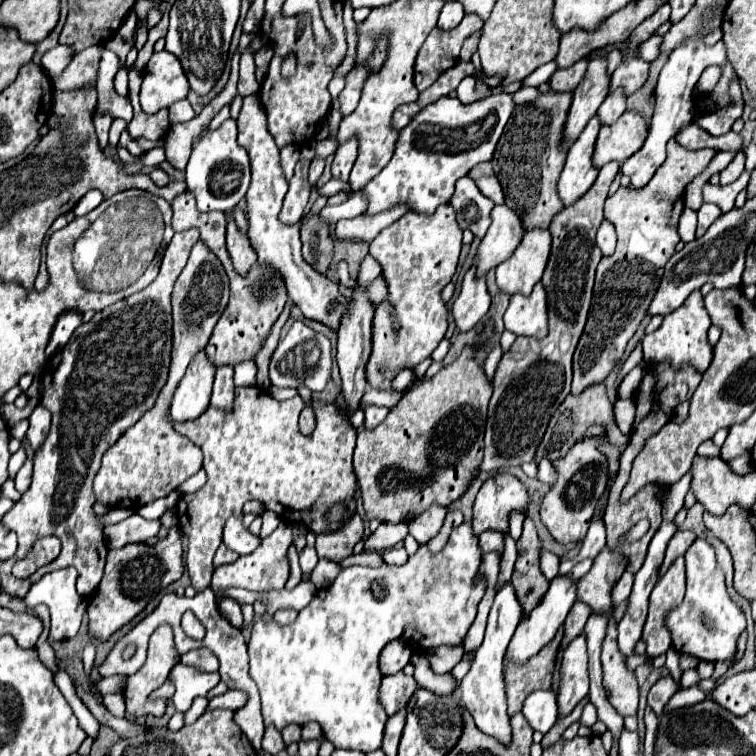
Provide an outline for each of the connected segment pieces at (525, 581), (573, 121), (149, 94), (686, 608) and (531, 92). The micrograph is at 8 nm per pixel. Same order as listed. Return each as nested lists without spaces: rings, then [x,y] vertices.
[[[526,519],[522,537],[518,541],[518,559],[512,575],[512,587],[516,589],[518,601],[526,615],[546,595],[550,583],[540,569],[540,551],[542,551],[542,543],[538,541],[536,527],[532,519]]]
[[[592,57],[584,79],[574,89],[574,101],[568,113],[562,139],[562,145],[566,149],[574,143],[574,139],[582,133],[590,117],[598,111],[598,107],[608,95],[608,87],[610,87],[610,75],[606,71],[606,57]]]
[[[154,53],[144,69],[144,81],[140,89],[140,105],[148,113],[158,113],[164,107],[184,99],[188,95],[188,79],[180,61],[168,53]]]
[[[696,539],[696,543],[692,543],[692,547],[686,551],[686,577],[688,581],[686,581],[684,601],[678,607],[670,609],[664,619],[664,627],[670,631],[670,637],[672,637],[672,647],[682,655],[692,655],[700,661],[734,663],[736,661],[736,641],[740,633],[744,631],[744,611],[728,597],[728,591],[724,585],[724,573],[714,557],[714,547],[706,539]]]
[[[522,87],[516,93],[512,93],[512,101],[516,105],[524,105],[524,103],[532,103],[532,99],[538,95],[540,95],[540,91],[536,87]]]

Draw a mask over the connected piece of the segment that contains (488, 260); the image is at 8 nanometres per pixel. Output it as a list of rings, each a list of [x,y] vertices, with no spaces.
[[[498,205],[492,209],[492,225],[482,239],[476,255],[478,275],[484,275],[492,267],[506,261],[514,249],[520,245],[524,237],[524,225],[518,215],[506,205]]]

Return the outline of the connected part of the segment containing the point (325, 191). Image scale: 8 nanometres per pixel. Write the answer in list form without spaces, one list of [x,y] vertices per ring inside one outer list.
[[[330,179],[322,189],[320,189],[320,193],[322,195],[336,195],[336,193],[340,193],[340,191],[348,191],[350,187],[348,187],[348,183],[344,183],[344,181],[338,181],[338,179]]]

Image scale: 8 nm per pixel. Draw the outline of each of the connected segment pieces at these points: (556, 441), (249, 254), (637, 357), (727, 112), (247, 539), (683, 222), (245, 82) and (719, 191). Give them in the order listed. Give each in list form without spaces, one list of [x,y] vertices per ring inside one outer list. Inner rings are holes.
[[[602,383],[588,387],[588,389],[586,389],[584,393],[580,393],[580,395],[568,395],[566,403],[556,411],[556,415],[554,415],[554,417],[550,419],[550,423],[548,423],[548,429],[546,429],[546,433],[544,433],[544,439],[542,439],[540,445],[538,445],[536,461],[540,461],[542,457],[546,457],[546,459],[550,459],[550,461],[560,459],[560,455],[568,453],[568,449],[570,449],[576,441],[582,439],[584,431],[586,431],[590,425],[604,425],[606,431],[608,431],[608,435],[610,435],[610,439],[612,439],[612,443],[616,443],[620,449],[624,449],[626,439],[624,439],[624,435],[622,435],[622,433],[618,431],[618,427],[616,427],[614,413],[612,413],[612,403],[610,403],[610,399],[608,399],[606,389],[604,389]]]
[[[234,219],[228,221],[228,235],[226,235],[226,245],[228,245],[228,253],[230,259],[234,263],[234,269],[238,273],[246,273],[248,267],[252,267],[252,263],[256,263],[256,251],[252,249],[246,233],[242,233]]]
[[[638,343],[636,349],[632,351],[632,355],[622,363],[622,367],[620,367],[620,371],[618,371],[618,377],[616,377],[616,395],[618,395],[618,387],[620,387],[622,379],[628,375],[628,371],[630,371],[632,367],[636,367],[636,365],[640,365],[640,363],[642,363],[642,345]]]
[[[734,83],[730,93],[732,93],[732,99],[734,99],[734,105],[730,105],[730,107],[726,107],[726,109],[720,109],[720,111],[716,111],[716,113],[712,113],[712,115],[698,117],[698,119],[694,121],[702,131],[706,131],[706,133],[710,133],[710,135],[714,135],[714,137],[724,135],[724,133],[730,131],[732,123],[742,115],[744,101],[742,101],[740,85]]]
[[[230,517],[224,525],[222,541],[238,555],[248,555],[260,545],[260,537],[254,537],[242,523],[242,517]]]
[[[684,209],[680,217],[680,237],[684,243],[688,243],[694,239],[694,233],[696,233],[696,213]]]
[[[244,51],[242,59],[240,59],[240,81],[238,81],[238,93],[242,97],[248,95],[256,95],[260,89],[256,77],[254,77],[254,53],[252,51]]]
[[[744,171],[730,185],[712,185],[712,183],[708,183],[708,187],[704,187],[704,201],[716,203],[722,209],[722,215],[724,215],[724,213],[728,213],[734,207],[736,195],[748,185],[748,179],[750,179],[750,173]]]

